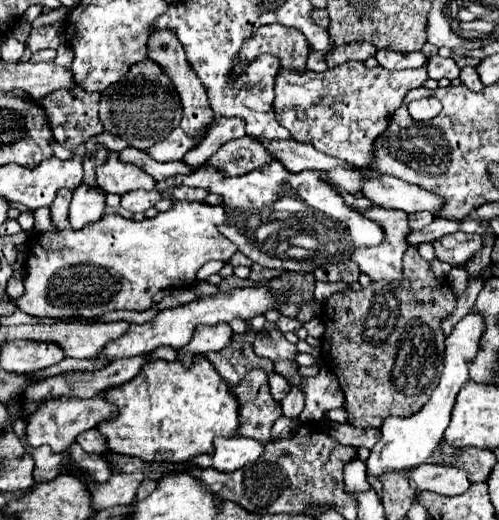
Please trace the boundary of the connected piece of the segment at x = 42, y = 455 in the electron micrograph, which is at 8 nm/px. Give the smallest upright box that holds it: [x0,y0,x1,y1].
[26,446,66,482]

